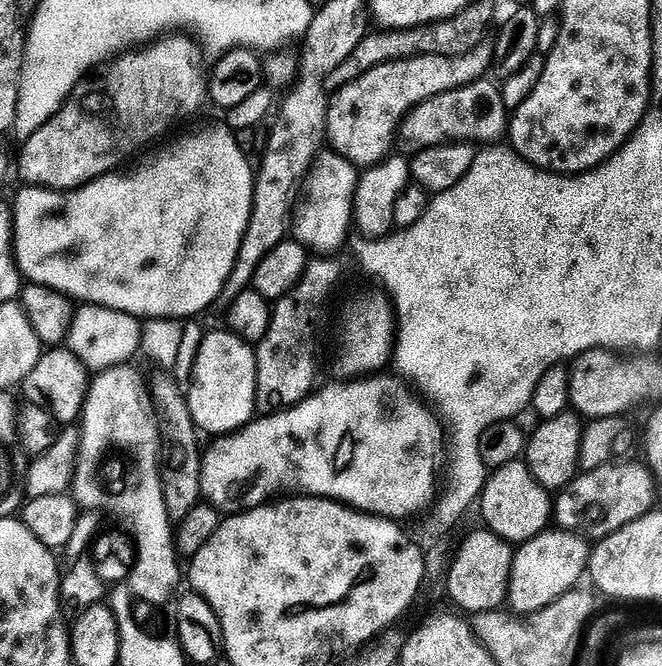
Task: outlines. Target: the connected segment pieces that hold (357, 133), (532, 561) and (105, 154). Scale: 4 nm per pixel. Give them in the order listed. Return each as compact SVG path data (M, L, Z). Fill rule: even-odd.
M480 46L465 56L410 55L379 64L357 80L340 88L328 101L327 143L335 155L346 158L357 169L367 170L387 160L394 148L396 133L405 116L422 102L455 88L473 84L494 64L491 47Z
M545 530L527 544L517 547L512 558L512 577L508 583L507 607L513 613L537 614L549 608L558 597L577 587L590 559L589 545L584 545L572 530Z
M188 34L161 35L135 50L117 55L103 70L77 84L76 91L65 100L60 110L29 140L23 141L24 149L20 152L20 176L24 179L23 183L53 190L83 188L101 176L123 169L120 167L127 160L134 159L139 152L146 151L163 136L170 135L179 124L186 123L203 106L204 100L206 104L209 99L206 64L204 68L206 56L201 45L190 37Z

